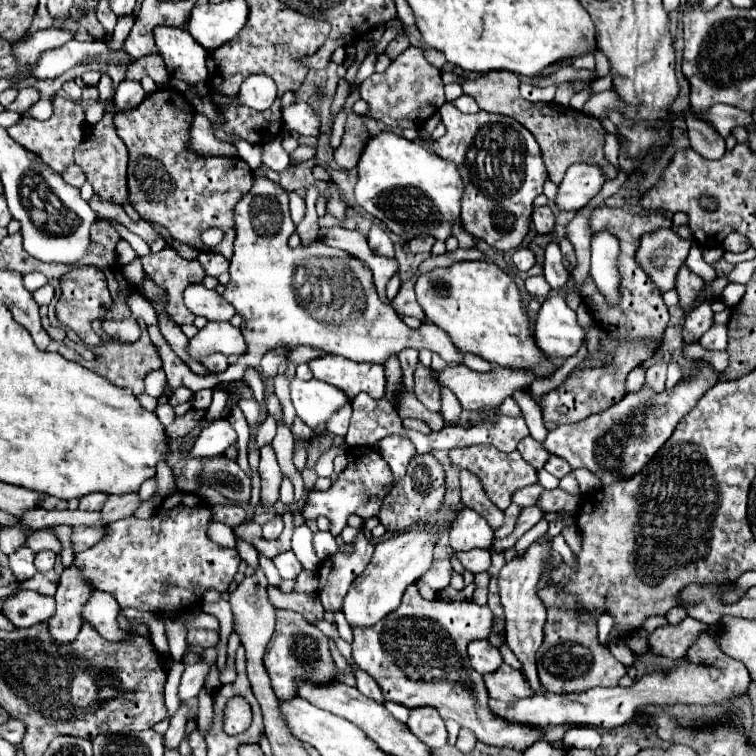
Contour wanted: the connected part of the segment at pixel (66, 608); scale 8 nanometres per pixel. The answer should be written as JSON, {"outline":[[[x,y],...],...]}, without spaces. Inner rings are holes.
{"outline":[[[70,566],[62,572],[60,576],[60,584],[58,584],[58,592],[56,592],[56,616],[52,616],[46,624],[52,636],[52,642],[56,646],[64,646],[68,642],[74,642],[80,626],[82,626],[82,618],[80,612],[84,608],[84,604],[90,598],[88,586],[84,586],[84,582],[80,582],[80,570],[76,570],[76,566]]]}

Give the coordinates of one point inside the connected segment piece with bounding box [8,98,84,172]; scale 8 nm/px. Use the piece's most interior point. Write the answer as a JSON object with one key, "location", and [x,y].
{"location":[55,140]}

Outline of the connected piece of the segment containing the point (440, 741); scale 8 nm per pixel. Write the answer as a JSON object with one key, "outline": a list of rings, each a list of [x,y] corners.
{"outline":[[[420,706],[416,710],[410,710],[408,728],[412,734],[416,734],[426,746],[430,748],[442,748],[448,742],[448,730],[444,726],[444,720],[432,706]]]}

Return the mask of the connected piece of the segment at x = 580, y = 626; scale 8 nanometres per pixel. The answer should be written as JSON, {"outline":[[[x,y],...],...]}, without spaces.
{"outline":[[[546,586],[538,594],[548,608],[548,618],[544,624],[544,642],[536,652],[536,666],[540,682],[548,688],[548,692],[562,694],[590,690],[596,686],[618,686],[618,680],[628,672],[628,668],[618,662],[608,648],[598,644],[592,616],[574,612],[574,598],[570,598],[570,594],[562,588]]]}

